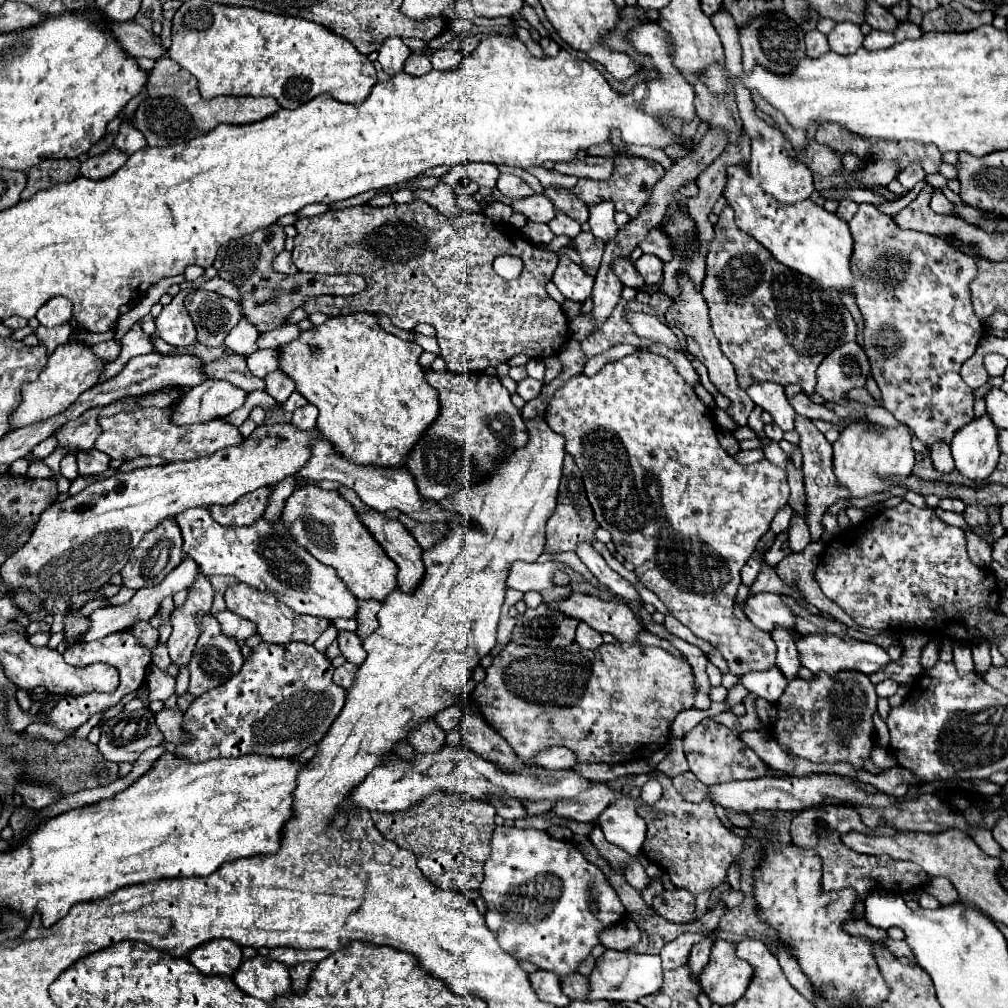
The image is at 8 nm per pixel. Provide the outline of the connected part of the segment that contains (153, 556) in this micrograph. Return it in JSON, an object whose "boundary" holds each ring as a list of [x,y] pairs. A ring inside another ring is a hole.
{"boundary":[[[174,519],[162,521],[152,533],[146,533],[140,545],[132,551],[132,557],[128,565],[120,571],[122,573],[122,583],[134,591],[148,587],[148,585],[158,585],[176,565],[182,561],[182,535]]]}

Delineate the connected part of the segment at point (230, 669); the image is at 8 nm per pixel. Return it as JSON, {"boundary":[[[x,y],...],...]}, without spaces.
{"boundary":[[[198,613],[194,619],[196,619],[202,633],[198,637],[192,661],[188,663],[188,671],[190,671],[190,689],[188,691],[198,697],[198,695],[206,693],[208,689],[214,689],[216,685],[222,685],[224,681],[228,681],[228,677],[236,675],[240,671],[244,659],[242,659],[238,641],[234,637],[228,637],[222,633],[220,621],[212,613],[208,613],[208,615]]]}

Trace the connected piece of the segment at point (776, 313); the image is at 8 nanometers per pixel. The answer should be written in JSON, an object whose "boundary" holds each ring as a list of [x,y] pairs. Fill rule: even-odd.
{"boundary":[[[726,205],[722,209],[722,213],[718,215],[718,223],[714,225],[714,241],[710,243],[710,251],[708,251],[706,261],[708,261],[708,273],[706,273],[706,279],[704,279],[702,295],[704,295],[704,299],[708,303],[708,309],[710,309],[710,325],[712,325],[712,331],[716,335],[716,339],[720,341],[720,351],[732,361],[732,365],[736,369],[736,375],[738,375],[740,389],[746,389],[748,385],[752,385],[756,381],[774,381],[774,383],[780,383],[784,387],[790,385],[790,383],[798,383],[806,395],[814,395],[816,393],[816,369],[818,369],[818,365],[824,361],[824,357],[834,347],[840,347],[840,345],[856,339],[856,323],[854,323],[852,315],[848,313],[848,309],[844,307],[844,303],[840,301],[838,293],[834,289],[824,289],[824,287],[816,285],[816,281],[812,281],[810,277],[800,277],[800,273],[792,273],[792,269],[784,269],[784,265],[780,265],[754,237],[750,237],[748,233],[744,233],[742,229],[736,227],[734,211],[732,211],[730,205]]]}

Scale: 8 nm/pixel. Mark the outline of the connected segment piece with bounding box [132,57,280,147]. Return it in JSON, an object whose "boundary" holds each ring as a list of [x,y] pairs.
{"boundary":[[[164,57],[158,59],[154,69],[150,71],[148,79],[148,97],[138,105],[132,123],[136,129],[140,129],[148,141],[150,147],[168,147],[176,143],[186,143],[188,139],[206,135],[220,123],[232,123],[232,125],[244,125],[244,123],[256,123],[260,119],[266,119],[274,115],[280,109],[278,101],[272,97],[214,97],[214,99],[202,99],[196,87],[196,77],[192,77],[188,71],[180,69],[176,61]]]}

